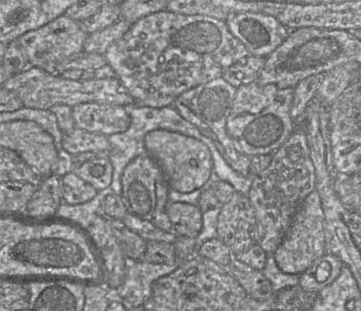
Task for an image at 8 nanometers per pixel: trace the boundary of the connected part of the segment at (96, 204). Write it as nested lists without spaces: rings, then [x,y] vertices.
[[[109,186],[99,190],[95,197],[85,203],[70,205],[62,202],[56,211],[56,216],[60,221],[70,222],[81,228],[84,232],[89,233],[88,227],[98,214],[102,213],[102,203],[108,196],[114,194]]]

